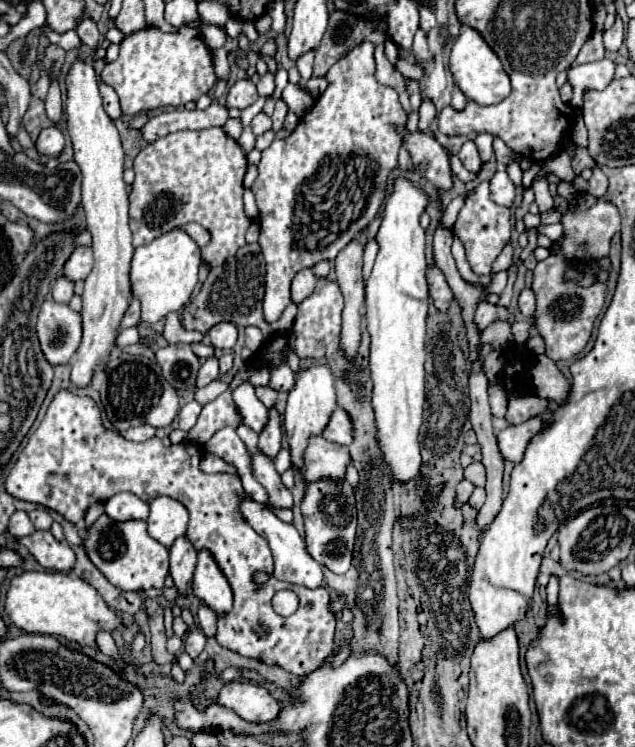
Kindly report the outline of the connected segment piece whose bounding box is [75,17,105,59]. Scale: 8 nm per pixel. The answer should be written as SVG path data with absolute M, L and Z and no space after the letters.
M85 17L85 19L81 21L81 25L79 25L75 31L77 31L77 35L81 37L81 41L83 41L85 45L89 45L91 49L95 49L95 55L97 55L99 59L105 59L105 49L99 45L99 31L97 31L97 25L95 25L89 17Z

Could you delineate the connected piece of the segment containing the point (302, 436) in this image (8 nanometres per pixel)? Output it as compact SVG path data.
M313 365L309 369L303 369L297 375L297 385L289 393L287 409L285 409L285 431L291 445L291 463L293 467L303 473L305 471L305 447L309 445L309 439L313 435L321 435L321 431L329 423L329 415L337 407L337 395L335 395L335 375L325 365Z

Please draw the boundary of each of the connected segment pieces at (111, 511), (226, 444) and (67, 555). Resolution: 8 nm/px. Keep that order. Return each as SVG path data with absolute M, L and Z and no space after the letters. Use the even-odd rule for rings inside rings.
M117 493L113 499L105 503L105 513L115 521L127 521L127 519L147 519L149 517L149 503L139 499L133 493Z
M223 427L219 429L207 443L205 443L207 451L221 457L223 461L231 463L237 469L237 475L243 483L245 493L255 499L257 503L267 505L267 493L265 489L257 483L255 475L253 475L253 467L251 467L251 453L247 451L245 443L239 439L237 431L233 427Z
M35 531L33 535L16 538L16 540L23 543L33 553L33 557L39 561L41 567L53 569L53 571L71 571L73 569L75 553L71 551L71 547L55 541L49 531Z

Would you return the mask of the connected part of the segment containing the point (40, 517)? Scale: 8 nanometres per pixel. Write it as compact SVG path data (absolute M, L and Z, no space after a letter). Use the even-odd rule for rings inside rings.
M35 509L35 511L29 513L29 517L31 517L31 521L33 521L33 525L37 529L49 529L51 523L53 523L53 519L51 519L47 509Z

